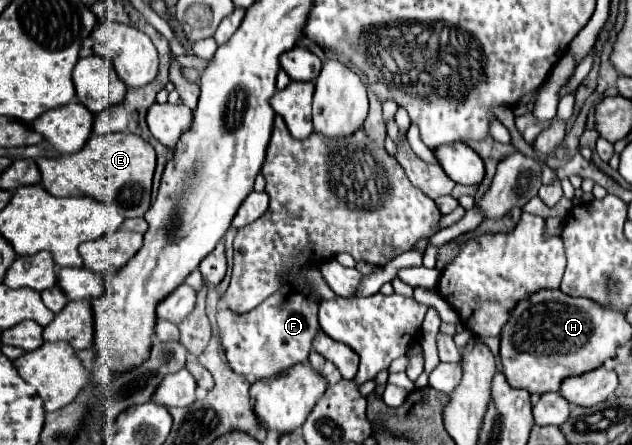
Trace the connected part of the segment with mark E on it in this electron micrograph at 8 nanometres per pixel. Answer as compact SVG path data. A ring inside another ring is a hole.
M92 135L84 149L74 155L58 159L40 157L36 163L42 173L42 187L54 197L92 197L98 203L114 205L122 217L142 217L150 209L156 153L138 135Z

